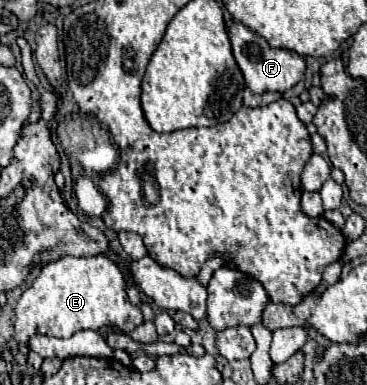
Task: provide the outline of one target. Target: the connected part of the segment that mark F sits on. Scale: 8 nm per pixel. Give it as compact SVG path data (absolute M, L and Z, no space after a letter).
M234 18L228 24L228 36L232 42L234 60L236 60L238 68L242 70L248 88L254 94L262 94L262 92L270 92L270 90L272 92L286 92L302 80L306 64L304 64L304 58L298 56L296 52L284 50L284 48L270 48L262 36L258 36L256 32L252 32L250 28L246 28L244 24L240 24Z

